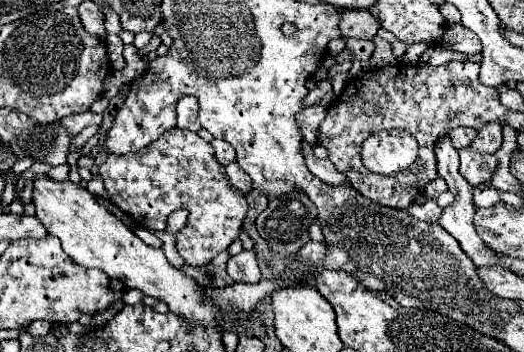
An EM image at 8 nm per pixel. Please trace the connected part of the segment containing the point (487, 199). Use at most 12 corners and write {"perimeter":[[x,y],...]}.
{"perimeter":[[479,187],[473,201],[477,207],[499,203],[499,193],[493,187]]}

